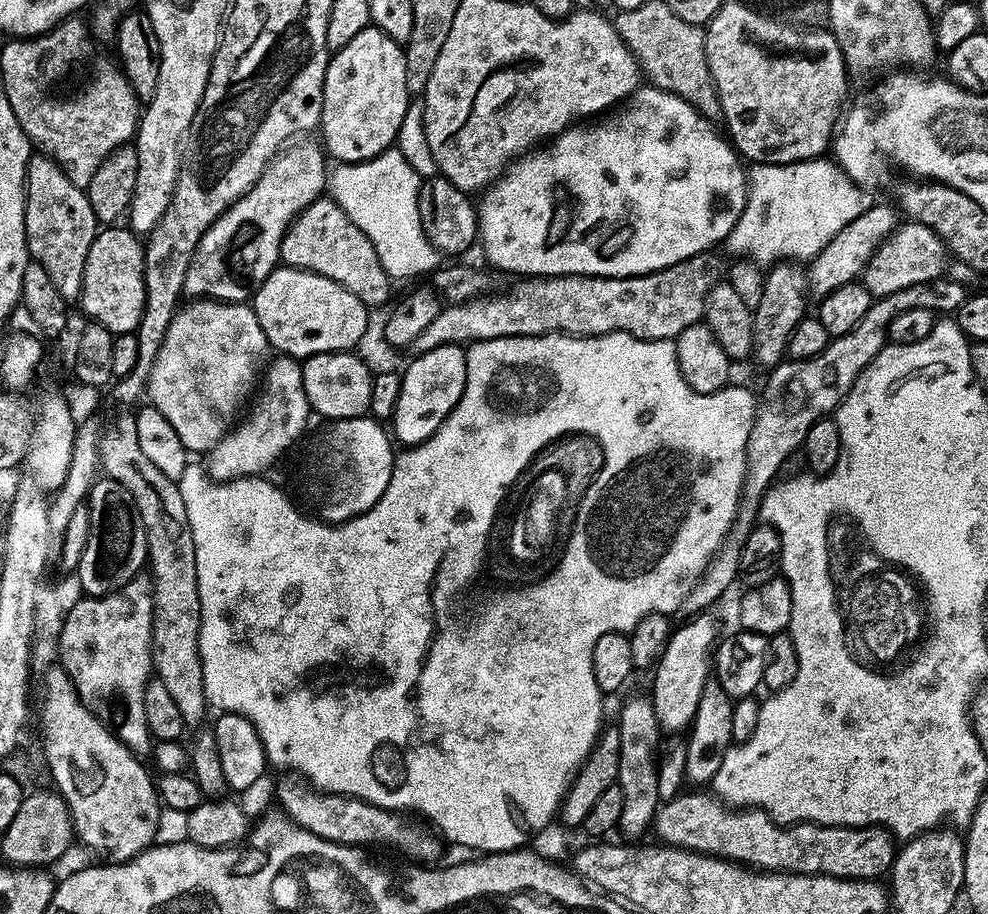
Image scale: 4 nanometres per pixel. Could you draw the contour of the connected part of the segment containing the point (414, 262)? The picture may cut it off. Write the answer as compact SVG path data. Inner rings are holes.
M393 146L370 162L340 164L337 169L330 176L331 199L348 215L350 222L374 242L388 275L400 282L411 276L435 273L438 253L422 230L418 210L422 179L409 166L400 149Z

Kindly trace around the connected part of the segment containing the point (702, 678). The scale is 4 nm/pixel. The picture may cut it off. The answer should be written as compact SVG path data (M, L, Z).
M697 615L672 641L667 641L660 670L656 674L656 685L650 691L650 699L658 714L661 733L687 733L698 714L702 694L714 676L714 657L718 652L716 624L711 615Z

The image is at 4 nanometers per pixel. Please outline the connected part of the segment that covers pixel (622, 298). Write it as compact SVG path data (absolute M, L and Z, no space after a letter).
M715 251L703 252L678 266L670 266L661 272L648 276L631 276L621 280L608 280L604 276L549 276L547 278L524 278L517 288L509 290L505 296L489 294L466 304L455 304L441 311L438 318L427 327L418 340L412 344L411 351L416 356L430 350L438 350L447 344L471 346L485 344L491 340L505 340L515 336L609 336L615 332L625 332L639 340L675 341L690 326L701 323L708 311L708 299L712 291L725 279L726 264L716 257Z

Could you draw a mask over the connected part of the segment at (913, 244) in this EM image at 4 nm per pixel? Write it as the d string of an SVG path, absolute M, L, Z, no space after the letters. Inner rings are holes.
M908 222L897 228L894 235L879 248L876 256L868 263L868 270L864 273L862 280L867 288L872 291L873 297L886 297L898 294L902 290L909 290L910 287L922 286L945 279L947 272L944 271L948 268L948 260L950 261L948 247L944 244L942 238L938 238L938 234L934 234L934 230L915 222Z

